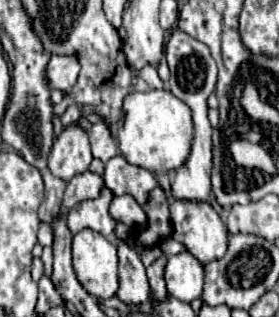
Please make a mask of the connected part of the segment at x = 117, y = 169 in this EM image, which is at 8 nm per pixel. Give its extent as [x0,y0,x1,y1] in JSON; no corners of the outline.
[104,157,158,205]

